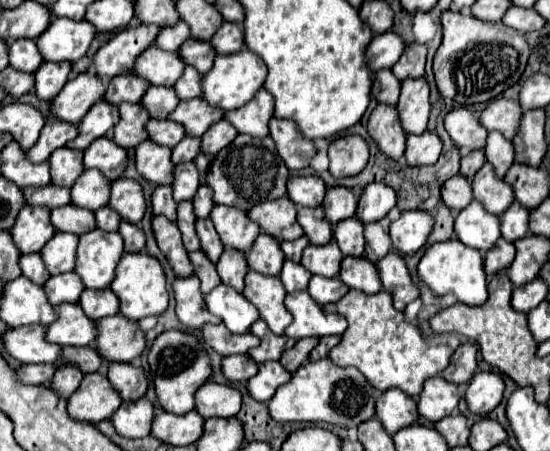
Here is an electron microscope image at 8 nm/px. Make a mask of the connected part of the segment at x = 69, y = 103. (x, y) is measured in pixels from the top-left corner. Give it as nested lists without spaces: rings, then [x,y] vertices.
[[[85,71],[65,83],[55,101],[51,101],[49,111],[57,121],[77,125],[83,119],[83,115],[91,109],[91,105],[103,99],[103,93],[105,93],[103,79],[97,79],[97,75],[91,71]]]

